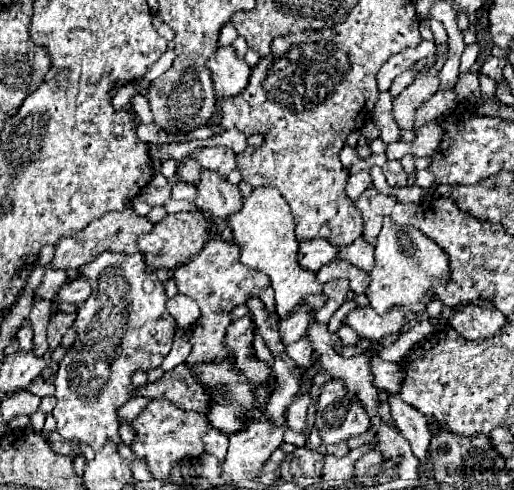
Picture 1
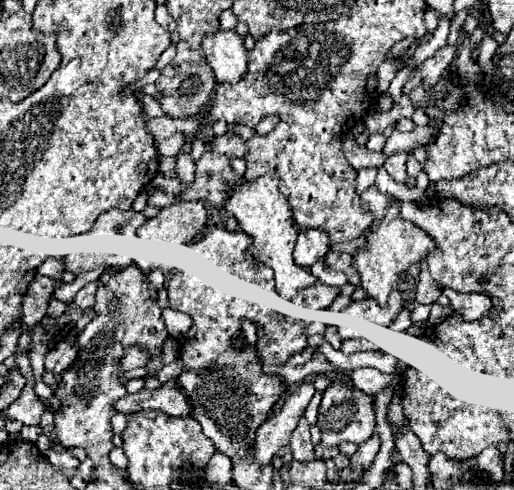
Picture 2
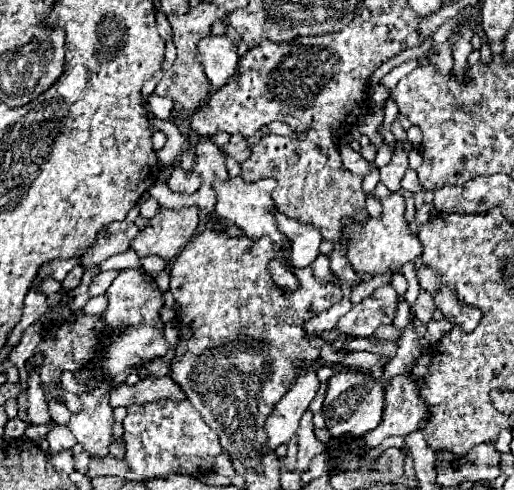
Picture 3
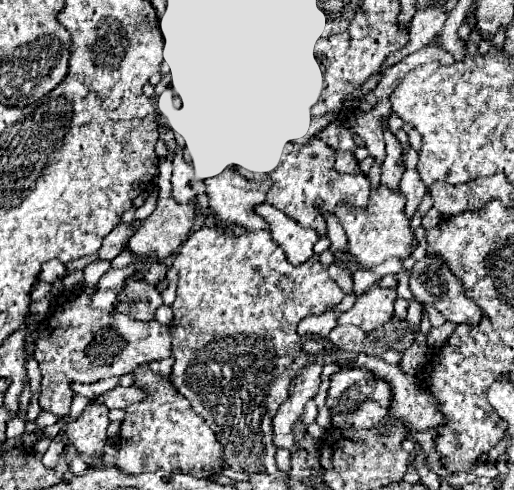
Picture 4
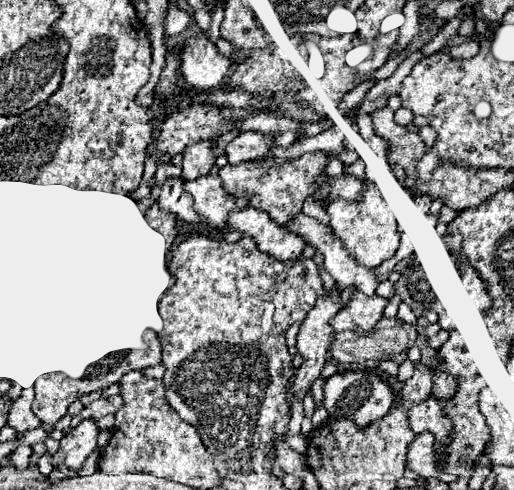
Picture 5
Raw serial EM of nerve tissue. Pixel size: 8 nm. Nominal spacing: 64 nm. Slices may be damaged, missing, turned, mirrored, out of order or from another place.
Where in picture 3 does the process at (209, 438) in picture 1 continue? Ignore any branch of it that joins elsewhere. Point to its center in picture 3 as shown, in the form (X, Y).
(223, 466)

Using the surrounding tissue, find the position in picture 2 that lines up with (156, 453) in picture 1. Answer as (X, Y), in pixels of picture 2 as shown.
(153, 462)

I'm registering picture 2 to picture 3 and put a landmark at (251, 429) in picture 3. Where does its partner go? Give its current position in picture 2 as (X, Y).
(248, 438)

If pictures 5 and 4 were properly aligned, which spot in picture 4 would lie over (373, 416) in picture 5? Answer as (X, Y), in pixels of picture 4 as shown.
(379, 412)

